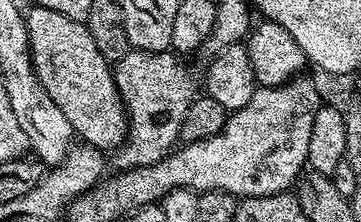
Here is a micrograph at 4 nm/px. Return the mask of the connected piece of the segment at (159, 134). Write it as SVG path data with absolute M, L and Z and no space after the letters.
M173 51L124 54L113 65L114 81L126 107L126 142L117 149L119 169L152 166L175 151L180 140L180 126L188 106L196 99L194 76L181 64Z

